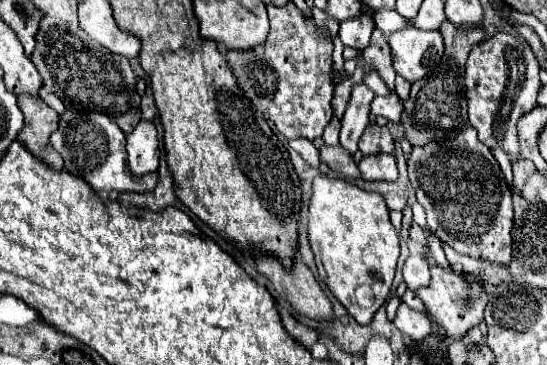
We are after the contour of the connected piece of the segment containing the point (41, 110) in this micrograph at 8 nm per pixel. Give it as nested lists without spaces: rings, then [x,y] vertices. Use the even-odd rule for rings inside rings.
[[[20,93],[18,107],[24,113],[24,127],[16,137],[34,157],[42,159],[52,169],[62,169],[62,157],[54,151],[48,137],[58,127],[58,113],[48,107],[40,97]]]

